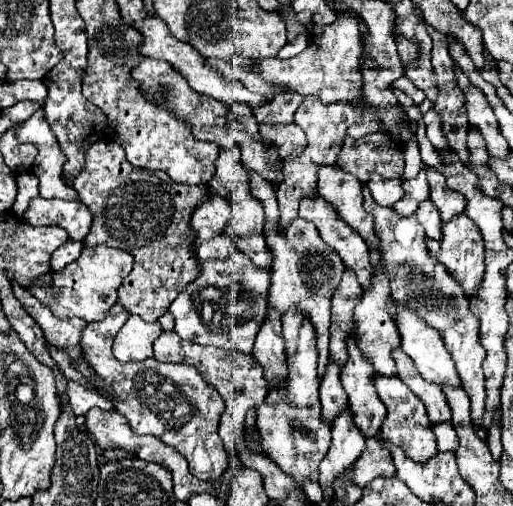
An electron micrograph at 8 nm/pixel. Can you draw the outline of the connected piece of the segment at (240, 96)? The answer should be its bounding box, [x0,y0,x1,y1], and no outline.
[134,16,272,108]

